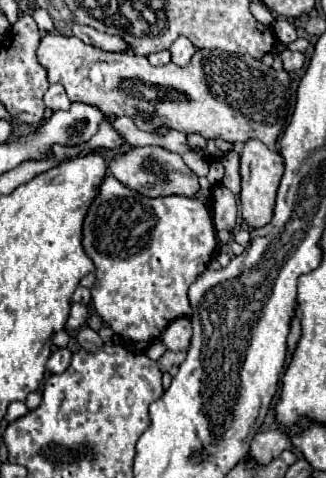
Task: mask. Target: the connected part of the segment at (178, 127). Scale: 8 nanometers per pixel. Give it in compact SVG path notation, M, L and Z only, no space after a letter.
M47 33L43 35L41 45L37 49L37 59L47 69L49 83L61 83L73 103L93 105L105 115L131 117L137 129L149 133L167 127L185 135L199 133L205 139L219 137L229 143L247 143L249 139L259 139L273 151L289 115L287 71L275 71L273 67L263 65L259 59L251 55L237 55L217 49L197 49L187 67L179 67L171 61L161 67L151 67L147 57L135 55L131 51L109 53L91 47L73 35Z

